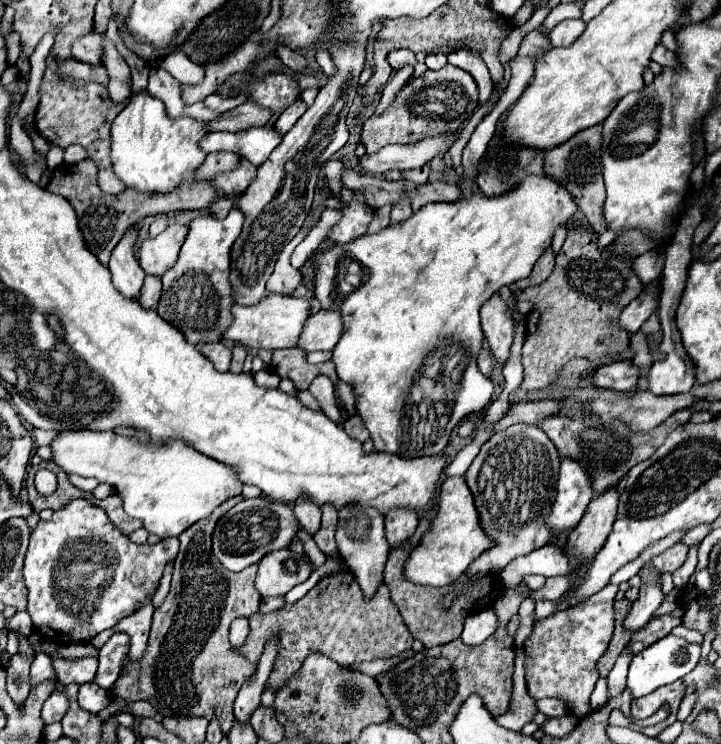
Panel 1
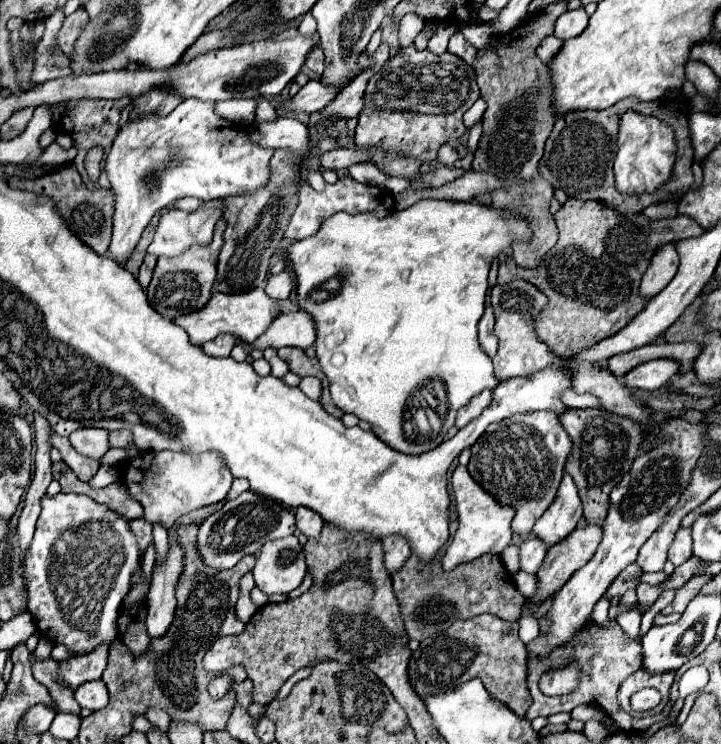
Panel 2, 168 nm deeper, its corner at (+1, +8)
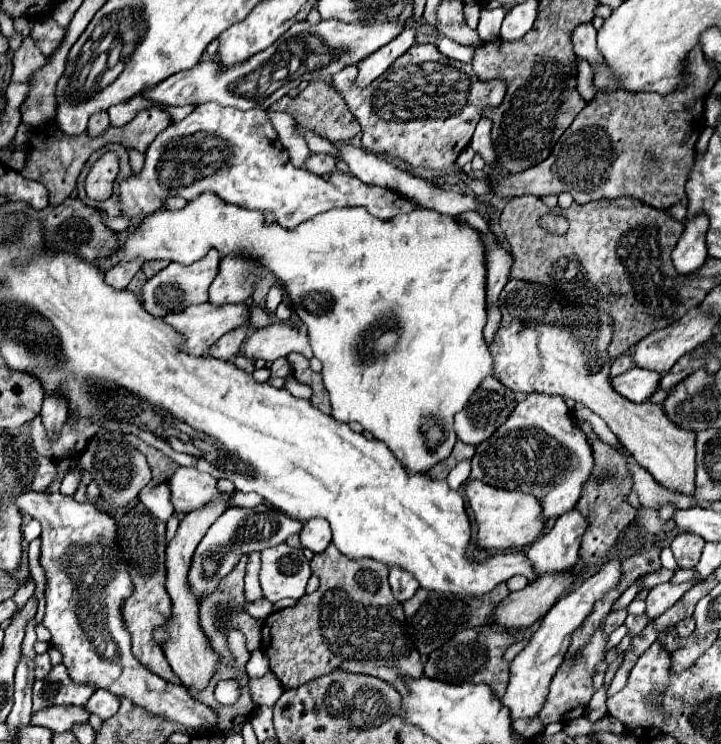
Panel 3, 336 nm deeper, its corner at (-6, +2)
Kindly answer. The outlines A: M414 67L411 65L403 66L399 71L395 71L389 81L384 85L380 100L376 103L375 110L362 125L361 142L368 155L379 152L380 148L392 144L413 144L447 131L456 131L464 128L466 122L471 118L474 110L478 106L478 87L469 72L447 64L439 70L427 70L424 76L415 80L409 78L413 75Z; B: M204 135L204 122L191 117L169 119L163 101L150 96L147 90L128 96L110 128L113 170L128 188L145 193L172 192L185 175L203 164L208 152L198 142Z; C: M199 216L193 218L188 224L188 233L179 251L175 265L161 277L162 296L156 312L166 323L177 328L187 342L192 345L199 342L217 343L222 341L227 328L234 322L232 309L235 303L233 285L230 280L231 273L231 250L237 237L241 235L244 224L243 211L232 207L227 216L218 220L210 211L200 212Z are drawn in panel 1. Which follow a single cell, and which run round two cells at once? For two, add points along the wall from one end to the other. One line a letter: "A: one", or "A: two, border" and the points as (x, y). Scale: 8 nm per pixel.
A: two, border (408, 80), (379, 115), (372, 115)
B: one
C: one

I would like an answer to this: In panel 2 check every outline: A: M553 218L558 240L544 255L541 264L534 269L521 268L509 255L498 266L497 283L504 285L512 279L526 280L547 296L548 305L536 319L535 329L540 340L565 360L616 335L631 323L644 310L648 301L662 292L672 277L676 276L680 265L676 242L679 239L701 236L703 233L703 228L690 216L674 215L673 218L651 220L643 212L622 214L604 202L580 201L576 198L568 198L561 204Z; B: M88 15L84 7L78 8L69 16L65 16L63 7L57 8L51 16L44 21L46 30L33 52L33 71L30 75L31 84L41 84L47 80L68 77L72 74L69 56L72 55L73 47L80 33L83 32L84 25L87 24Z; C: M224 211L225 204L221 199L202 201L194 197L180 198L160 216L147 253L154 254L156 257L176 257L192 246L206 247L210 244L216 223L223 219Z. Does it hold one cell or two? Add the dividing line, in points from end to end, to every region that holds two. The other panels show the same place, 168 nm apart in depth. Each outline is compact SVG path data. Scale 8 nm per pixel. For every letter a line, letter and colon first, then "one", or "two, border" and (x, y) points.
A: two, border (675, 242), (669, 241), (663, 244), (653, 254), (645, 269), (638, 290), (648, 300)
B: two, border (65, 16), (56, 33), (55, 43), (68, 57)
C: two, border (203, 201), (198, 207), (189, 211), (172, 206)

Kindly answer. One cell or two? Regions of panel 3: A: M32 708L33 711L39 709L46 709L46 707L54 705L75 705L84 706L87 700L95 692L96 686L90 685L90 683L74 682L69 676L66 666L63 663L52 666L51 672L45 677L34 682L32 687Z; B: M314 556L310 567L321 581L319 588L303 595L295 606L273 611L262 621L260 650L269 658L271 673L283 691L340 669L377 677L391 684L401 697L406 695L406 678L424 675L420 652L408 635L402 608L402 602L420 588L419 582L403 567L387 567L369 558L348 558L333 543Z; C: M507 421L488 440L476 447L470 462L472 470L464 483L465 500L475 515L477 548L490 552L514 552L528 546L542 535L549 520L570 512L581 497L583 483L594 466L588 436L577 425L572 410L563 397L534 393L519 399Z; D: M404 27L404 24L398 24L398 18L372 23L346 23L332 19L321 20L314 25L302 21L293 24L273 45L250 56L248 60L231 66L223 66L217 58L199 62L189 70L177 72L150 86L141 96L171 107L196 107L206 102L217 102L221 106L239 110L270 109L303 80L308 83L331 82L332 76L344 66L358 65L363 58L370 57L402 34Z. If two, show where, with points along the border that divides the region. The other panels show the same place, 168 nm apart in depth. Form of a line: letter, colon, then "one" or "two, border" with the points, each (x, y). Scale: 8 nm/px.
A: one
B: two, border (388, 567), (387, 581), (390, 590), (392, 595), (401, 602)
C: two, border (468, 480), (478, 479), (495, 487), (530, 493), (540, 503), (541, 516), (548, 524)
D: one

